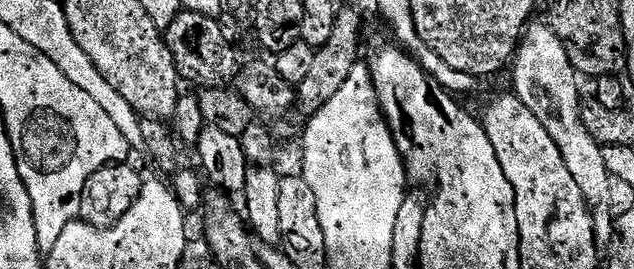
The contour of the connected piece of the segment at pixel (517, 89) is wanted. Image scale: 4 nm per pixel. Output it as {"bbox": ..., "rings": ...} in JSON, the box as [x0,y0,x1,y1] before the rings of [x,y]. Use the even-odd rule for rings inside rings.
{"bbox":[512,22,615,248],"rings":[[[531,22],[528,34],[518,44],[518,53],[512,60],[512,72],[514,71],[513,94],[517,95],[544,129],[548,129],[548,135],[552,141],[556,141],[556,149],[560,149],[560,155],[564,157],[564,163],[572,172],[576,185],[584,193],[586,204],[590,206],[592,213],[592,225],[596,233],[596,241],[599,248],[609,248],[614,236],[615,216],[612,213],[612,193],[608,189],[610,174],[608,165],[604,165],[603,145],[598,143],[596,137],[588,131],[582,120],[582,104],[584,95],[578,92],[580,76],[577,69],[568,61],[568,53],[556,37],[556,33],[550,28],[549,22]]]}

